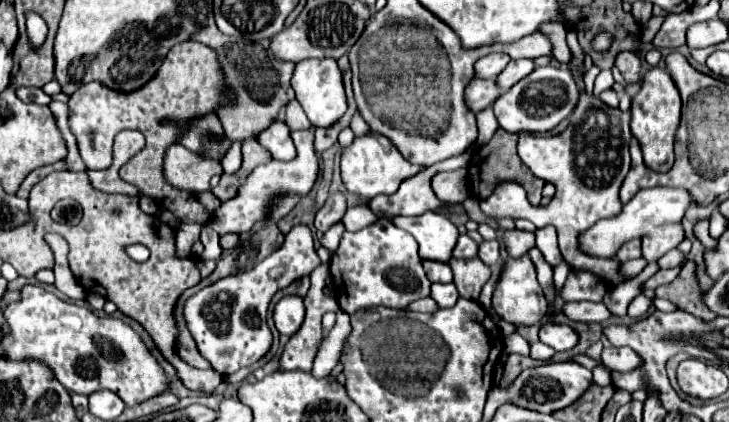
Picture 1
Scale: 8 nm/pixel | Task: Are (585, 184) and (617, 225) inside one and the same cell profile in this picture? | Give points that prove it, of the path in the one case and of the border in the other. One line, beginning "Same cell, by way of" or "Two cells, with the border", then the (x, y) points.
Two cells, with the border (616, 259), (594, 258), (592, 255), (587, 255), (579, 249), (579, 237), (588, 228), (594, 226), (596, 222), (619, 214), (623, 205)

